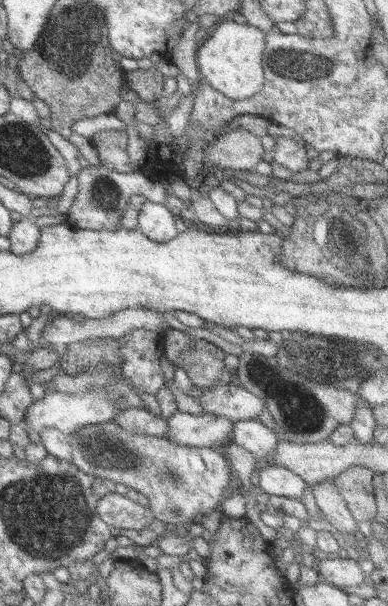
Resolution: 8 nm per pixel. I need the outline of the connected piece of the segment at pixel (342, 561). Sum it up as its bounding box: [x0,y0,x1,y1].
[315,555,368,590]

